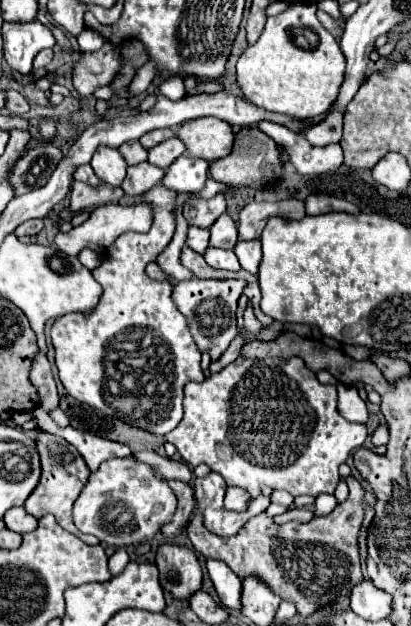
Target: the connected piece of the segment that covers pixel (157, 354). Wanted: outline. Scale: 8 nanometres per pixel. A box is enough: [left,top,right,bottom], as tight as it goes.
[52,184,204,436]

